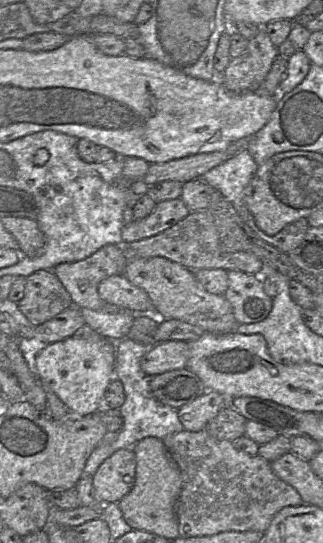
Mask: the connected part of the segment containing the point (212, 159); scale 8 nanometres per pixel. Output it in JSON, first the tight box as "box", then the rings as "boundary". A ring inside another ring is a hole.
{"box":[142,137,249,186],"boundary":[[[245,137],[231,143],[226,150],[221,152],[196,154],[165,163],[151,164],[142,181],[150,186],[163,181],[185,183],[200,178],[215,166],[247,150],[248,144],[249,137]]]}

